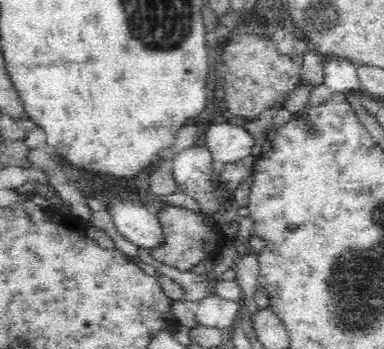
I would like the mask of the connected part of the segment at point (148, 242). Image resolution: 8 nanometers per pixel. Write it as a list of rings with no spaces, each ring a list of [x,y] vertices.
[[[108,198],[106,207],[118,232],[132,244],[146,250],[162,244],[164,231],[159,218],[148,210],[148,206],[132,200]]]

